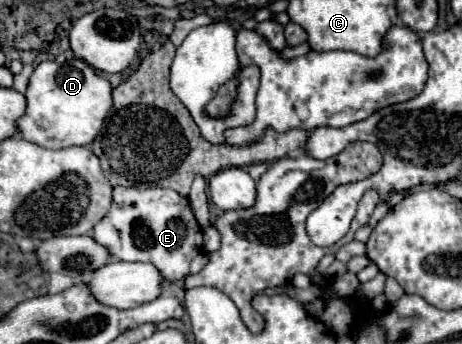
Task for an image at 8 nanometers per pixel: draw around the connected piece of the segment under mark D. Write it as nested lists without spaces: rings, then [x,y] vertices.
[[[73,58],[73,64],[57,64],[55,60],[41,62],[29,78],[25,98],[27,110],[17,120],[19,134],[33,144],[53,150],[91,144],[113,104],[111,84],[79,58]]]

